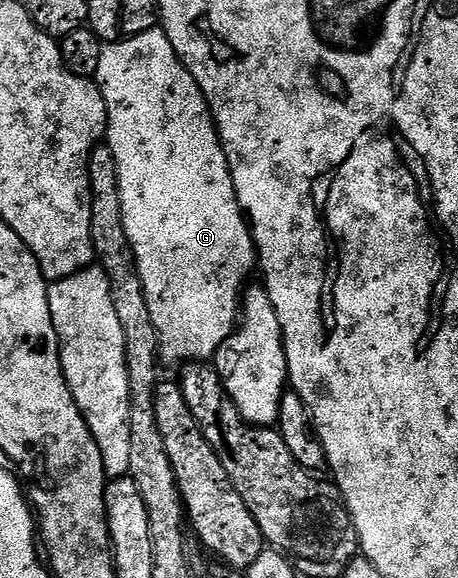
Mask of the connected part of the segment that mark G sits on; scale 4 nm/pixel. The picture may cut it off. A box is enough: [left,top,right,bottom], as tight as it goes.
[93,28,257,364]

